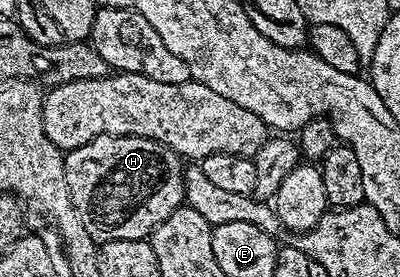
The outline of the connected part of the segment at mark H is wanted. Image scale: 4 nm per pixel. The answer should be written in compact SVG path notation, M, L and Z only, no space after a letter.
M95 137L65 155L65 176L79 221L83 221L83 229L98 245L107 241L148 240L153 230L185 203L181 156L147 137Z

